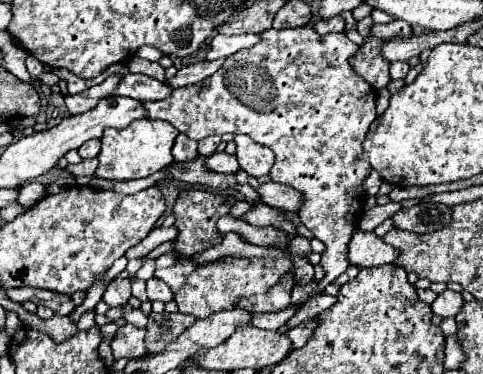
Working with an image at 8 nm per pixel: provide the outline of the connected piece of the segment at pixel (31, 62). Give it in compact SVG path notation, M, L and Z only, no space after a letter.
M29 54L25 61L28 72L31 76L38 78L41 74L49 72L49 67L41 64L32 54Z

